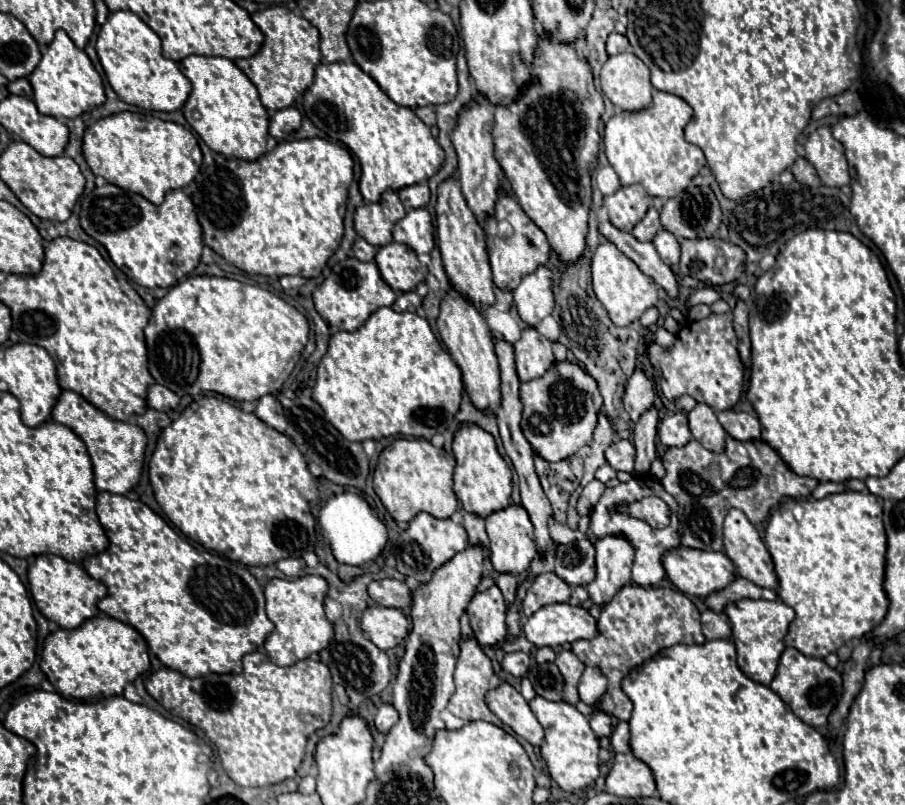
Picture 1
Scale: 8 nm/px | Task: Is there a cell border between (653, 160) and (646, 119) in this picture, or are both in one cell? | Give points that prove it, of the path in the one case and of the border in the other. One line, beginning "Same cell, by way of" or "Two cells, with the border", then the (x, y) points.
Same cell, by way of (656, 141)

